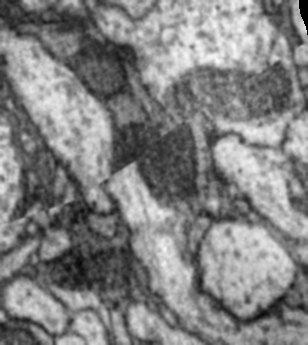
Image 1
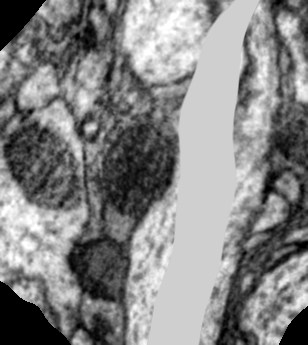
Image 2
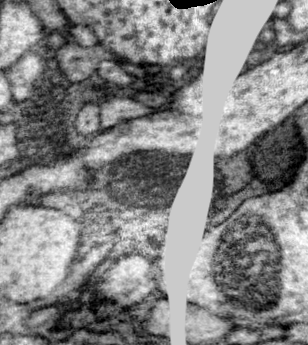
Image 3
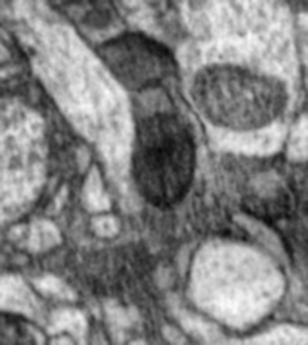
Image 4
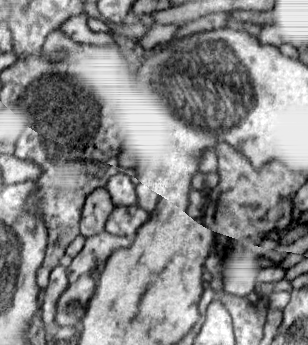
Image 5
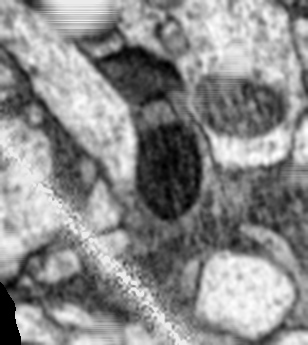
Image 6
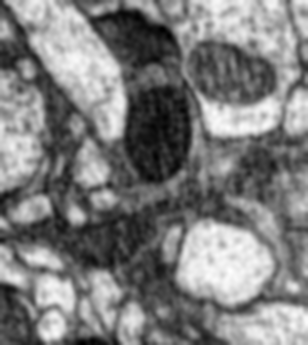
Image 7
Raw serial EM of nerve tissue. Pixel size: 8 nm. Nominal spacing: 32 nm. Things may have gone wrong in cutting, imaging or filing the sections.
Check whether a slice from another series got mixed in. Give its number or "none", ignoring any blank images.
5

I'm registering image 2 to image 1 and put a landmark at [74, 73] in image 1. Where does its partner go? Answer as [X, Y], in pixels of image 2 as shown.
[126, 286]

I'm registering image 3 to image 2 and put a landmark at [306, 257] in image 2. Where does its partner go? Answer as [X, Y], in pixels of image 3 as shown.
[126, 49]

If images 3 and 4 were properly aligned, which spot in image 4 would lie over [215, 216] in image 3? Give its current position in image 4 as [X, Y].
[195, 128]

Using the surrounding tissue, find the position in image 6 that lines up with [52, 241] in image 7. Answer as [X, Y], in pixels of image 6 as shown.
[79, 297]

